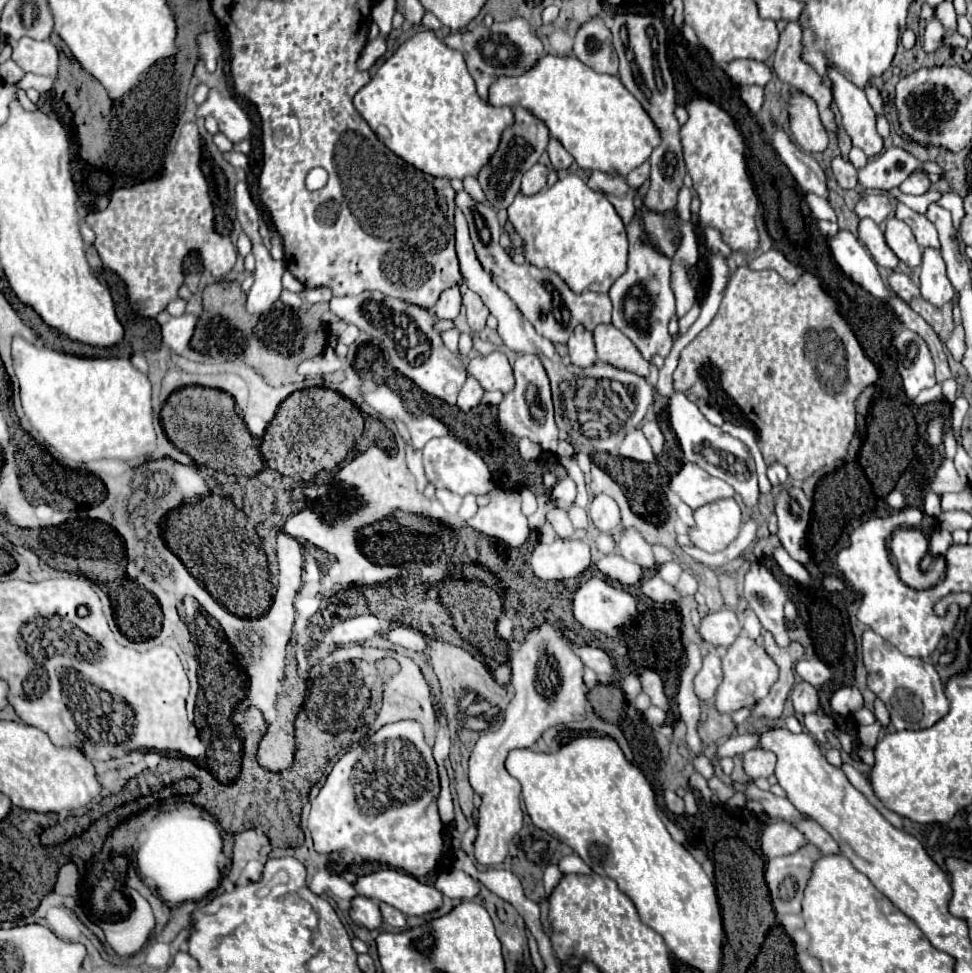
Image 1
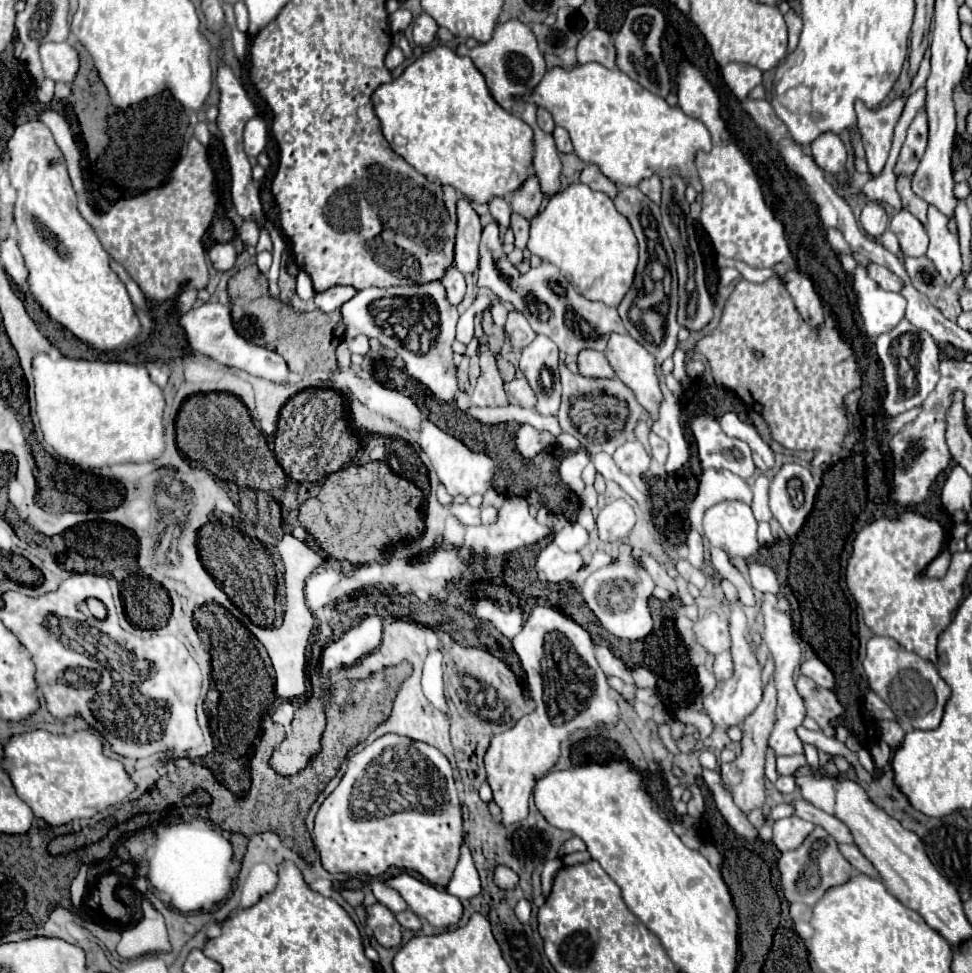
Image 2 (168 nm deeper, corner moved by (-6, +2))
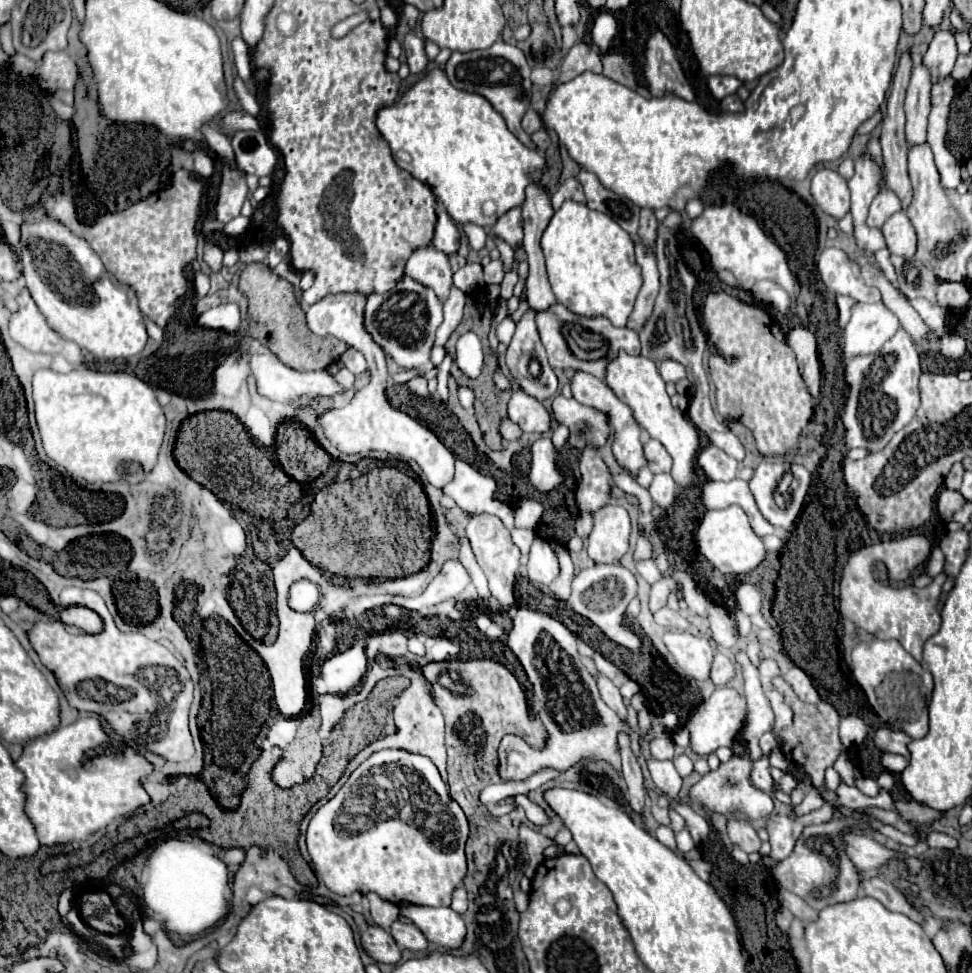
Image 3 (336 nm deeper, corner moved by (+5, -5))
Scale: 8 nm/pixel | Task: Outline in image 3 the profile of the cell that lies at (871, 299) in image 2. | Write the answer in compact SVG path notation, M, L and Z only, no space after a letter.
M856 304L852 310L852 318L844 330L844 358L868 356L882 348L886 340L890 340L898 332L898 318L878 304Z

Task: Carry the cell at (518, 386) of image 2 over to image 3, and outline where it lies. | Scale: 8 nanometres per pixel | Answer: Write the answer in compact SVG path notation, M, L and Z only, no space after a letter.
M514 384L512 398L508 402L508 416L524 432L544 434L550 430L550 424L552 424L552 416L542 406L542 402L538 402L536 398L522 392L522 388L518 384Z

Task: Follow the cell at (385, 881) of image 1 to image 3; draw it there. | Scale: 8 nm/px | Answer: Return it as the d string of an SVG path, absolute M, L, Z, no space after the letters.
M406 904L406 906L400 906L400 912L408 916L430 942L450 950L458 950L462 946L466 936L466 926L462 916L452 908L430 908L430 906Z

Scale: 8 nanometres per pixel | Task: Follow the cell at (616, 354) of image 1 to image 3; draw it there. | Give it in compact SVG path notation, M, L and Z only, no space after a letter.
M620 352L620 356L608 364L608 374L604 382L614 390L614 394L626 402L636 422L650 434L650 438L664 444L668 454L672 456L672 478L680 492L684 492L696 478L698 478L698 466L696 456L700 450L700 436L696 426L686 420L686 416L672 406L670 396L666 394L666 382L660 378L656 364L650 358L644 356L628 356L626 352Z

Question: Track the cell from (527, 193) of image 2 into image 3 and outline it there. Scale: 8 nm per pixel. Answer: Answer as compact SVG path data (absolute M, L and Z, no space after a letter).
M514 208L510 212L506 212L504 216L498 218L498 222L494 224L492 232L502 238L506 244L510 244L512 250L522 248L522 210Z

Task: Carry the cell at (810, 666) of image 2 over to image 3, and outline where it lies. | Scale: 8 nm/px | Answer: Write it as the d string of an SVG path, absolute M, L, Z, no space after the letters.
M792 666L786 674L782 674L782 678L790 684L790 688L796 692L796 696L798 696L802 702L808 702L808 704L818 704L818 702L820 702L820 696L818 696L818 692L814 690L810 678L808 678L806 672L800 670L798 666Z

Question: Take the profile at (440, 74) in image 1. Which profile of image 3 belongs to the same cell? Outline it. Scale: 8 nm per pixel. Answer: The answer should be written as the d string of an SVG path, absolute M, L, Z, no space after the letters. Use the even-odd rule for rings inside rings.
M436 68L428 72L420 82L416 82L394 106L382 108L378 112L378 130L388 140L394 154L406 152L410 158L396 158L398 166L410 172L414 178L426 182L432 188L432 194L446 206L450 218L464 226L468 222L488 228L512 208L522 206L526 186L538 182L540 174L546 168L546 158L542 152L524 146L506 126L504 118L492 108L492 104L478 94L470 94L454 88L444 70ZM494 204L494 212L488 214L486 206Z

